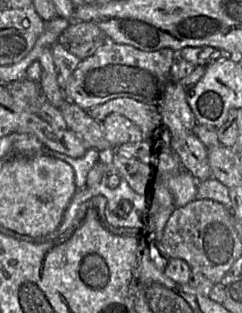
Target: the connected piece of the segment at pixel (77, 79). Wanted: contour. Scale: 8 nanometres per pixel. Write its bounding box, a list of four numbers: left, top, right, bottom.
[62,42,176,110]

